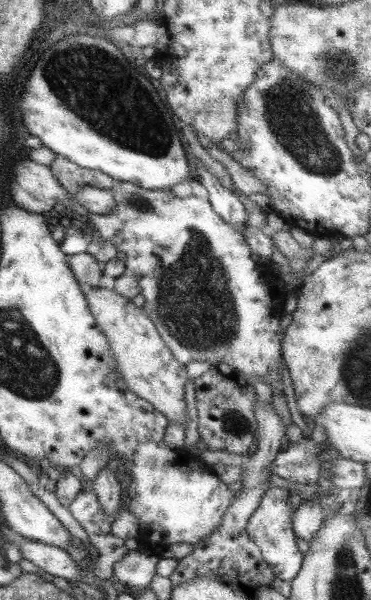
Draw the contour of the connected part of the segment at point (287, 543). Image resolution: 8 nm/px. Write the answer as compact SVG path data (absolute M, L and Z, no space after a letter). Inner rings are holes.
M271 487L263 492L259 499L259 505L255 507L255 511L251 512L247 519L247 525L245 525L247 536L252 543L255 543L256 547L259 547L263 561L267 562L271 573L277 579L282 579L287 583L290 583L299 571L303 559L303 554L297 549L294 531L291 529L291 515L295 504L291 492Z

